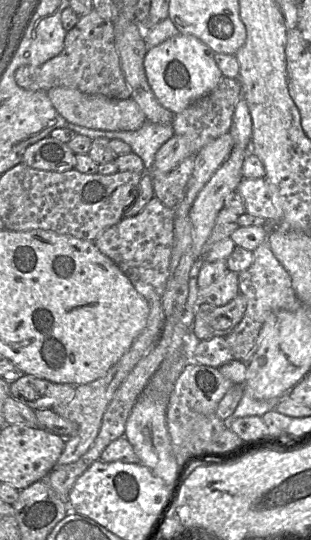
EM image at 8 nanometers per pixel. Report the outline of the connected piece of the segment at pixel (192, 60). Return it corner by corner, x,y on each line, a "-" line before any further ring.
178,33
176,36
173,36
165,40
164,42
158,44
157,46
149,47
144,58
144,70
148,84
158,103
175,115
184,111
190,104
192,104
197,99
211,92
218,85
218,83
220,82
223,76
215,62
214,52
211,50
211,48
205,45
201,40
199,40
195,36
189,34
182,34
182,33

